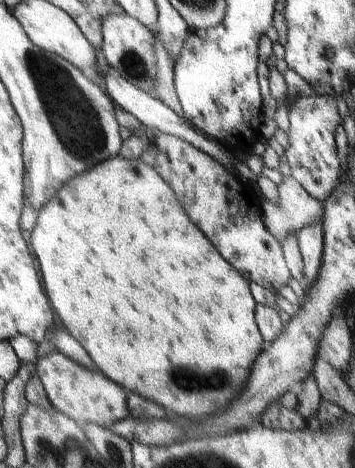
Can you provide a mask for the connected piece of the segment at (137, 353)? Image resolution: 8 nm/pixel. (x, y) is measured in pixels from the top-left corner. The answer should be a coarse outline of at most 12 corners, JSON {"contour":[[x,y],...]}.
{"contour":[[157,172],[79,174],[28,234],[96,369],[218,415],[250,283]]}

